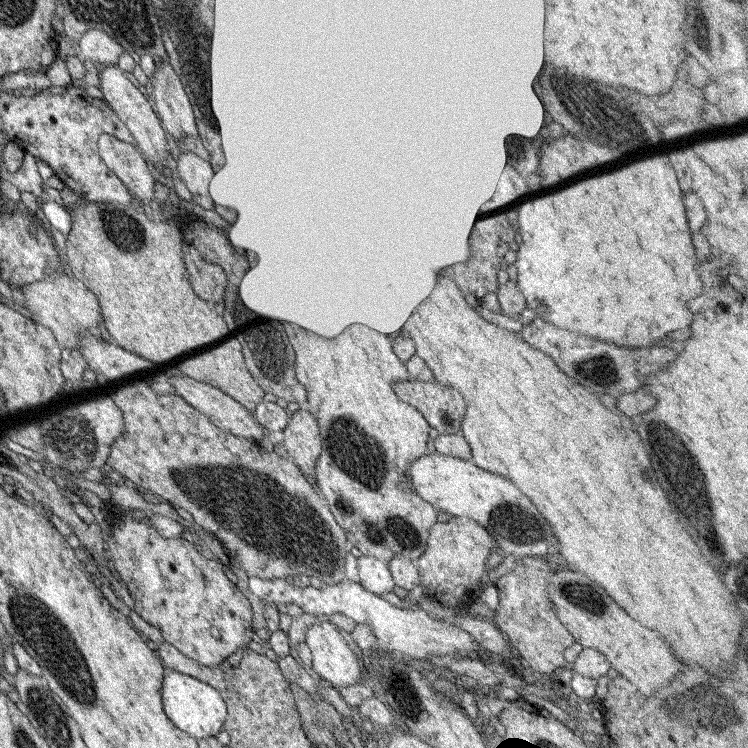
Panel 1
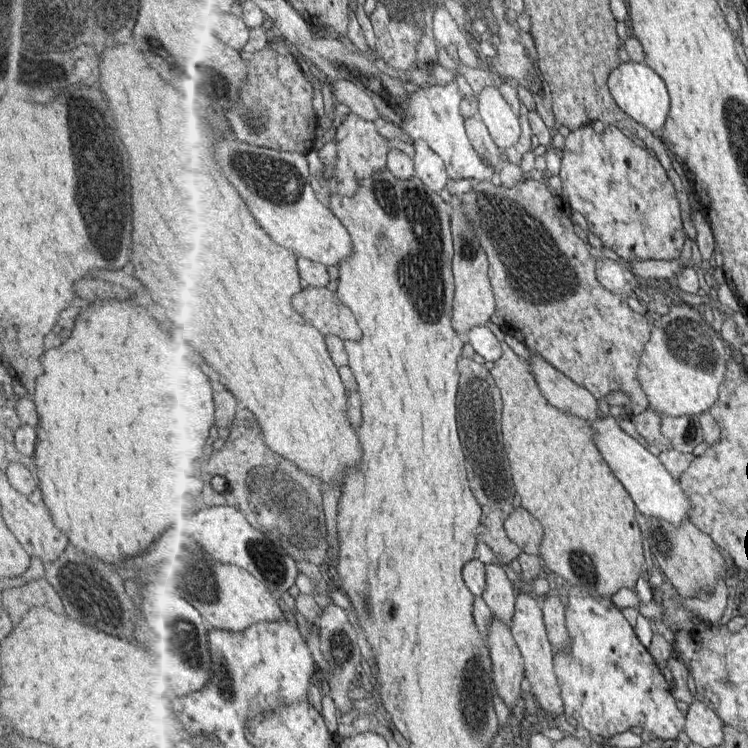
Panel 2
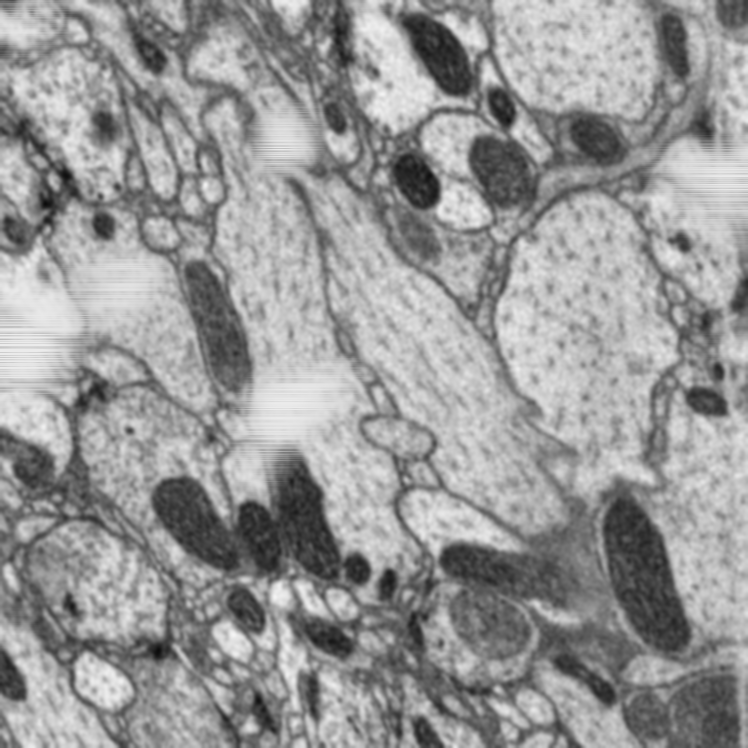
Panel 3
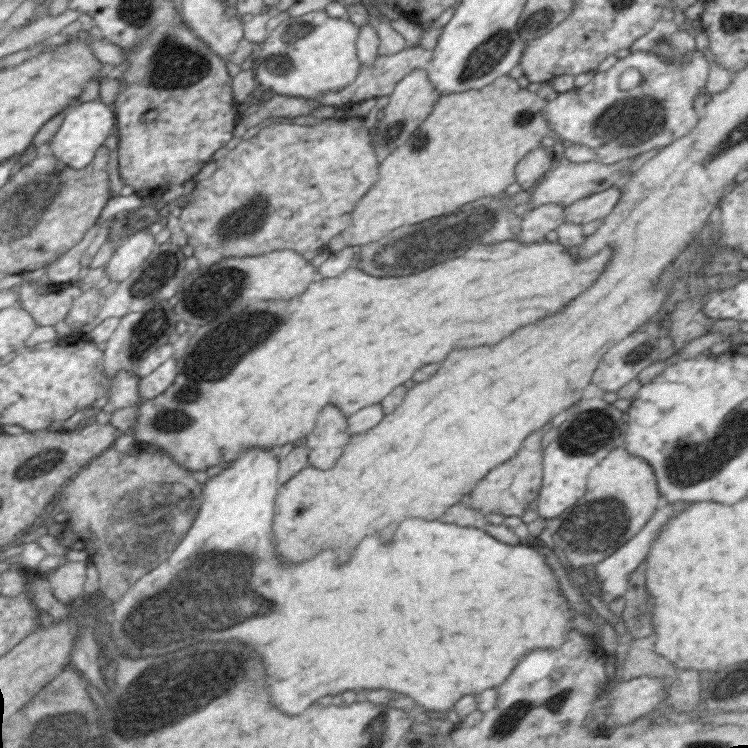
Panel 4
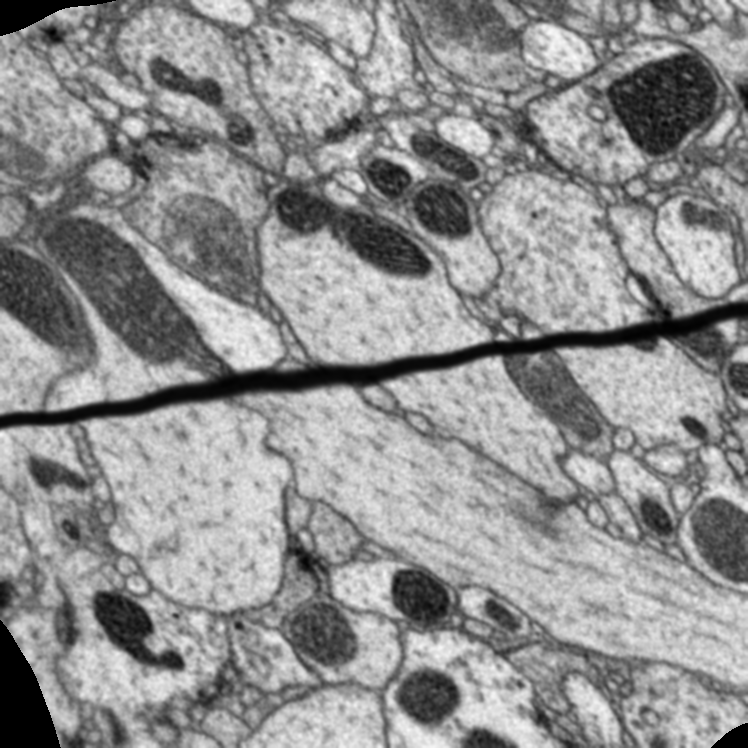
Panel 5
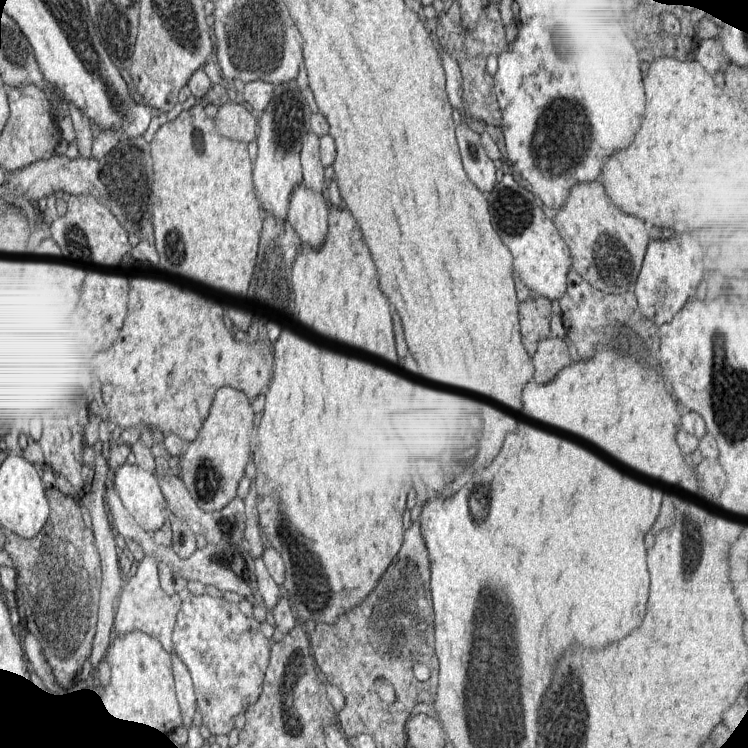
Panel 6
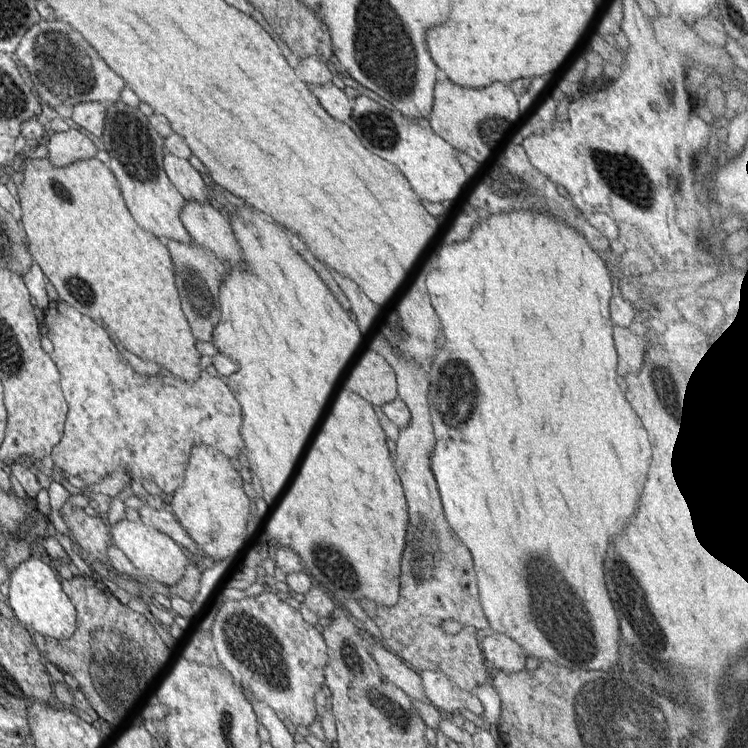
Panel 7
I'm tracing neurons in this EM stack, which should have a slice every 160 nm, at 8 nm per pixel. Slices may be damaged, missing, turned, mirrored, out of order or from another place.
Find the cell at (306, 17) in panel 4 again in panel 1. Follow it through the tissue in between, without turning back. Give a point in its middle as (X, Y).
(78, 418)

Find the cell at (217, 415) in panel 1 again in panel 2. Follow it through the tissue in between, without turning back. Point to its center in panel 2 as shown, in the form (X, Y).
(561, 392)

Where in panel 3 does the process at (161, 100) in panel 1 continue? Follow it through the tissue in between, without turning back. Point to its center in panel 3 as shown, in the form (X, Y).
(185, 150)

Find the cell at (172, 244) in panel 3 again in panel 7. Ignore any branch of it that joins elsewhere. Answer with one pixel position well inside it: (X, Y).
(65, 148)

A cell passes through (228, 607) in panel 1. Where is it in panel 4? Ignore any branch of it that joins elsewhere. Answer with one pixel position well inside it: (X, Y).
(170, 70)

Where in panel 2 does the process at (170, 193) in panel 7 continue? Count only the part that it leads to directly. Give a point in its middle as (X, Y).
(527, 627)

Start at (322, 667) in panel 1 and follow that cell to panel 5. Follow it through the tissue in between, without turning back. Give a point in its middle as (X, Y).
(465, 134)

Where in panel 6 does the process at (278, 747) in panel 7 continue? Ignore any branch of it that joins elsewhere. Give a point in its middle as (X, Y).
(184, 689)

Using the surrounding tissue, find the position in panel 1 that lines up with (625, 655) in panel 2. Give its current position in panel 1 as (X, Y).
(65, 165)

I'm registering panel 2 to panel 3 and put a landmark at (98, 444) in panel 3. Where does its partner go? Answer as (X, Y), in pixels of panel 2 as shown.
(624, 343)

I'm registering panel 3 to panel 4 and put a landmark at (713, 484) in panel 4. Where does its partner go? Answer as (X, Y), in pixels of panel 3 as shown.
(465, 55)

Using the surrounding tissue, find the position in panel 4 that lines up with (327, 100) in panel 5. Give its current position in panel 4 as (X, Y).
(67, 358)

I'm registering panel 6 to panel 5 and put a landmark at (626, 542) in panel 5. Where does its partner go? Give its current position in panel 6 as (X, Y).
(331, 110)

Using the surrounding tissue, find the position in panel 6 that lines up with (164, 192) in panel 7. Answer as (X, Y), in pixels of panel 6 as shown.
(288, 191)

